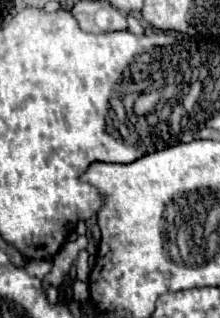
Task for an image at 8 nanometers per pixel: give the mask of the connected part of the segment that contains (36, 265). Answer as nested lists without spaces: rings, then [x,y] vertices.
[[[32,260],[32,262],[26,264],[26,272],[30,272],[30,276],[42,280],[50,272],[52,266],[53,263],[50,260]]]

